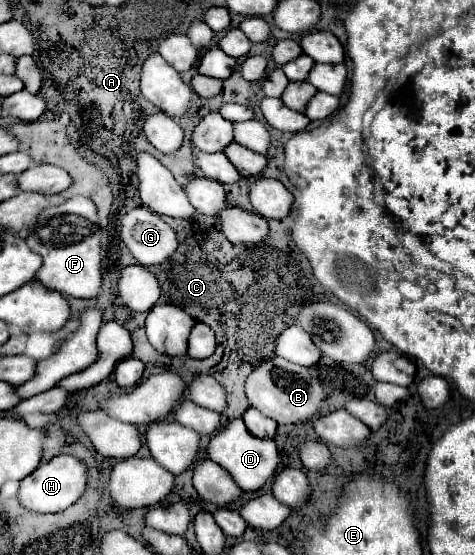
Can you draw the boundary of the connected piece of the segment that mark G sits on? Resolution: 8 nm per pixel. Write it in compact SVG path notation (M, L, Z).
M146 207L132 209L122 217L120 237L140 265L168 261L178 249L174 229L158 213Z

